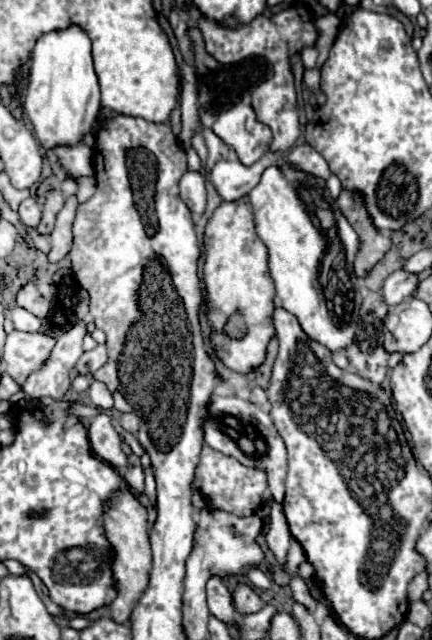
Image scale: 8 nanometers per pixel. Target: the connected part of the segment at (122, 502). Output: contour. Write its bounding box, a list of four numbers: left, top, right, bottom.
[105,491,151,623]

